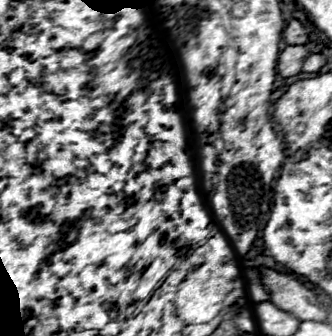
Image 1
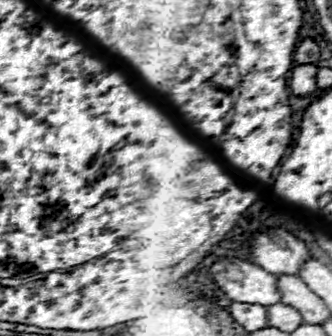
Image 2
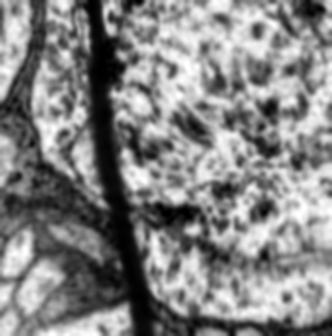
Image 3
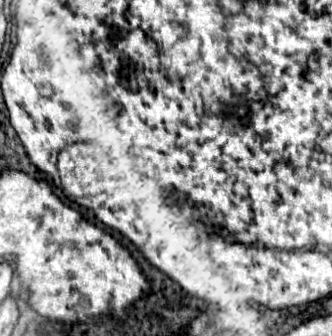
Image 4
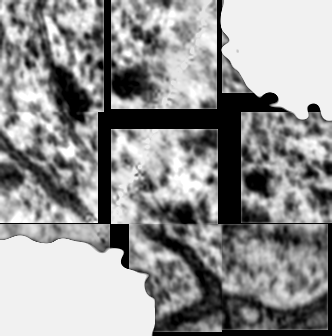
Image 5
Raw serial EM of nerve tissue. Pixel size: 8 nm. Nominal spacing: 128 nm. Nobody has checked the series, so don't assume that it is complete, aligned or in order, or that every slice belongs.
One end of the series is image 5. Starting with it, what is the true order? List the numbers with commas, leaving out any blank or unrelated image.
5, 4, 3, 2, 1

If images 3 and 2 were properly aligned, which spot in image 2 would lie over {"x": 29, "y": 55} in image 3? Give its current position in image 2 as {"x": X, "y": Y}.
{"x": 55, "y": 331}

